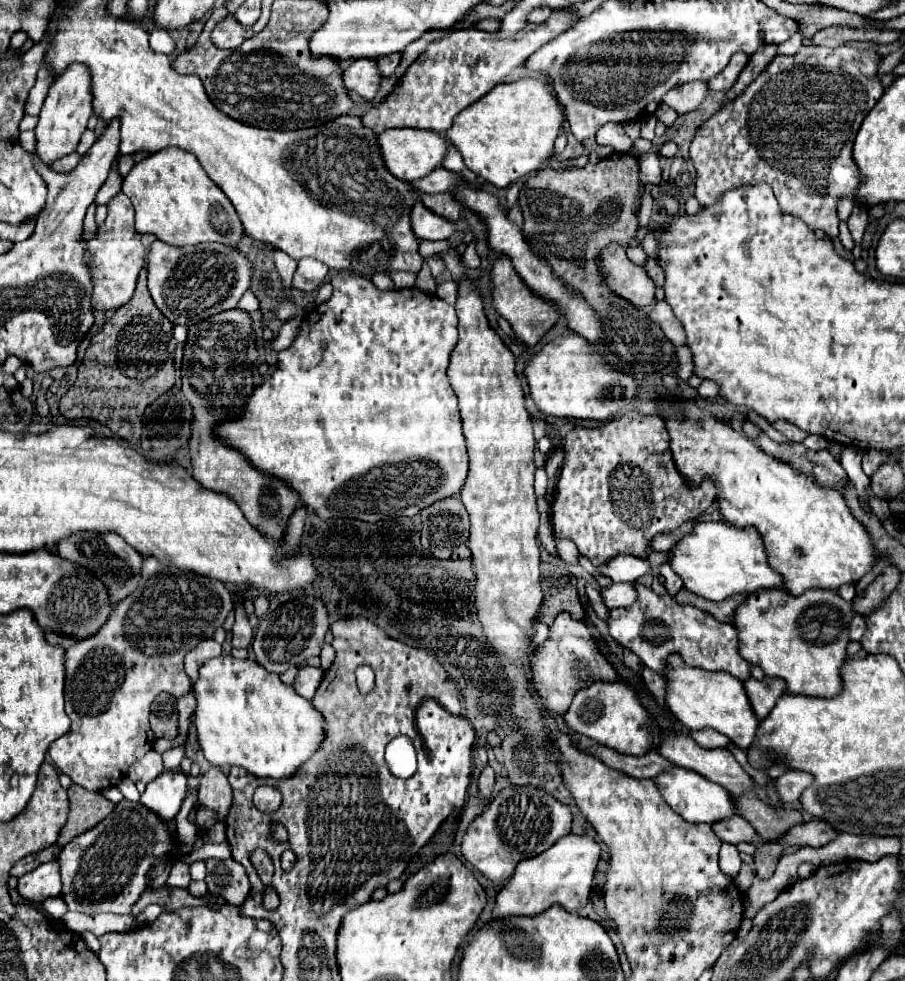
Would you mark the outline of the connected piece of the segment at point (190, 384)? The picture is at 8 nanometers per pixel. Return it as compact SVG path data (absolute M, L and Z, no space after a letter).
M229 309L197 325L191 325L185 341L185 357L187 361L183 361L181 365L181 391L193 407L189 439L193 477L203 487L233 497L249 523L253 523L259 531L281 537L287 527L287 519L301 503L301 497L285 481L259 471L241 451L223 443L215 435L221 423L233 421L243 415L245 403L249 395L253 395L253 375L257 369L259 349L255 343L251 315L243 309Z

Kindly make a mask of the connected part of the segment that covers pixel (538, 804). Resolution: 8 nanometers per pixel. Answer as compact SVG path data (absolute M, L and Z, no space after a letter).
M507 787L479 813L461 843L461 853L469 865L491 881L505 881L513 875L521 859L535 857L553 847L571 831L571 811L555 797L537 787Z

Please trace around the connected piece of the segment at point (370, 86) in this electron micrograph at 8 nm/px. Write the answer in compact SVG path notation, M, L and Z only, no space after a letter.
M357 59L351 67L345 69L343 81L345 81L345 87L349 91L355 91L361 97L371 101L377 95L379 87L381 87L383 75L381 75L381 71L377 67L377 61L373 61L373 59Z

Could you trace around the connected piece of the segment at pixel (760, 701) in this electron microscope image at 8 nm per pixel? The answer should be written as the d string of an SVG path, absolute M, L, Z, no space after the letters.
M765 677L761 681L747 679L743 685L749 695L751 707L759 719L765 719L765 715L769 715L771 707L777 703L777 699L783 693L787 693L787 683L777 677Z

